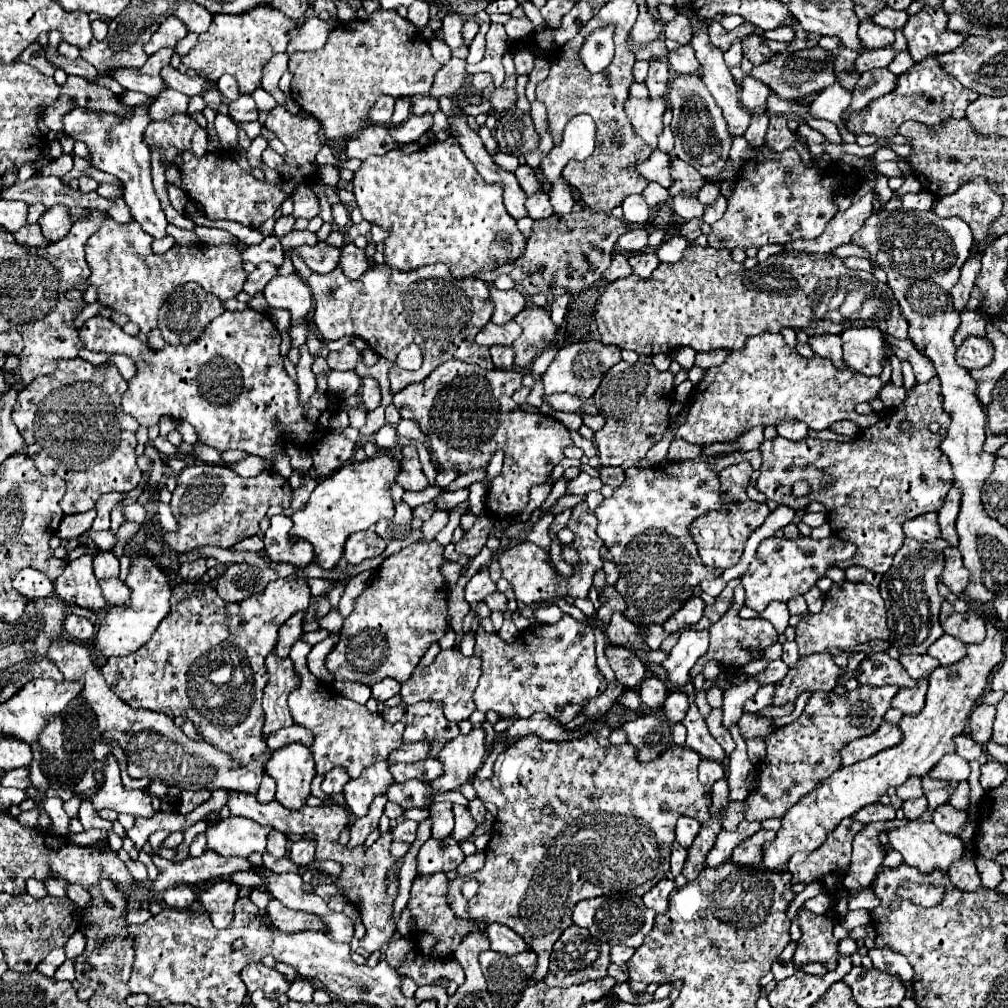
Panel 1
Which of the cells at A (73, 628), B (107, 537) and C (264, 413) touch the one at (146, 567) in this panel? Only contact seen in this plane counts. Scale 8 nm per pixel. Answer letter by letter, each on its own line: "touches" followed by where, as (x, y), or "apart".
A: touches (94, 634)
B: apart
C: apart

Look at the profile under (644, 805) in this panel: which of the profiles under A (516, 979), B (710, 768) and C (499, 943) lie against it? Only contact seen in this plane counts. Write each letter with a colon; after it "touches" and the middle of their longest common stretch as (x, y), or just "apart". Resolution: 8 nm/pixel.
A: touches (535, 964)
B: touches (697, 776)
C: touches (512, 932)

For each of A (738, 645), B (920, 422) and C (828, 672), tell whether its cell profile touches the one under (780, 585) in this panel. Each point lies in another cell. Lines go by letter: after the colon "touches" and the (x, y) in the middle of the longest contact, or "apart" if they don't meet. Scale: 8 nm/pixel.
A: touches (744, 593)
B: touches (846, 541)
C: apart

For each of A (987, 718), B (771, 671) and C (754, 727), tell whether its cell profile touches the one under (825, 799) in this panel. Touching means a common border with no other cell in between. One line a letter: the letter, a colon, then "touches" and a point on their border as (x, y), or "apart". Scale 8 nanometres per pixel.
A: touches (969, 715)
B: apart
C: apart

